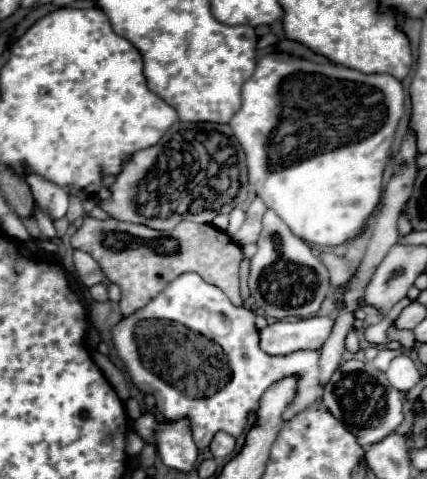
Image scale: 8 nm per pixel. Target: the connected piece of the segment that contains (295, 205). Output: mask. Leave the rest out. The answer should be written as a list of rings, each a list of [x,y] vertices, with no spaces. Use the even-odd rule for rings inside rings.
[[[269,53],[265,55],[259,63],[255,73],[251,75],[251,79],[243,85],[243,107],[239,109],[239,113],[231,119],[231,129],[235,131],[235,137],[239,139],[245,157],[247,157],[247,171],[249,171],[249,183],[255,187],[257,195],[265,201],[265,205],[269,209],[273,209],[289,227],[295,235],[299,235],[301,239],[305,239],[311,245],[339,245],[351,237],[355,237],[361,227],[365,225],[365,219],[371,215],[371,211],[375,209],[377,201],[379,201],[379,191],[381,191],[381,177],[383,177],[383,169],[391,151],[391,141],[397,129],[397,123],[403,115],[403,85],[391,77],[391,75],[365,75],[361,71],[355,69],[347,69],[341,65],[333,65],[333,63],[313,63],[307,59],[299,59],[293,57],[289,53]]]

